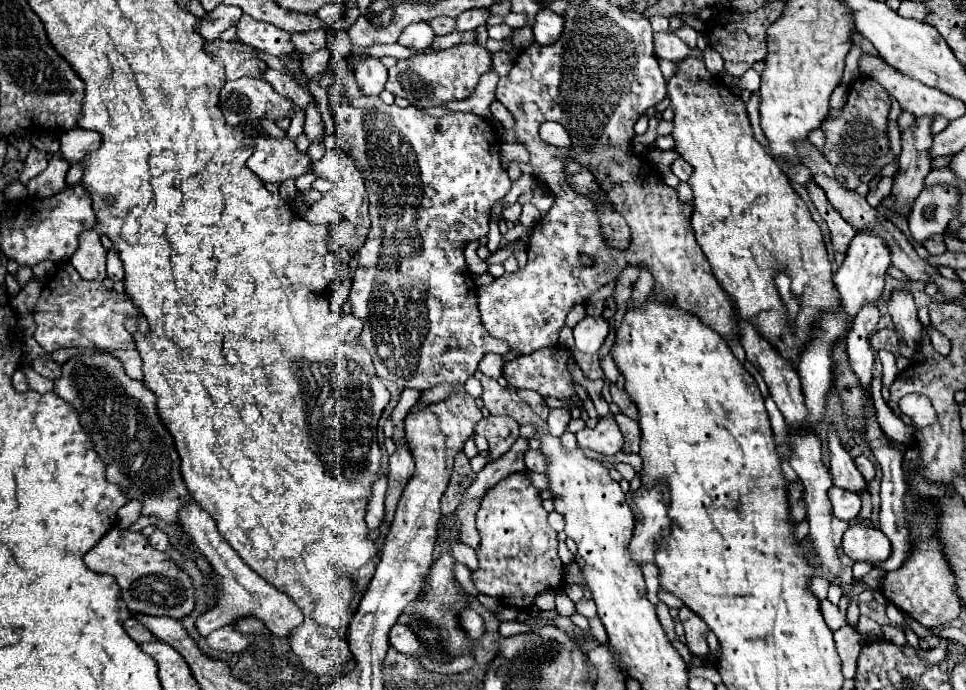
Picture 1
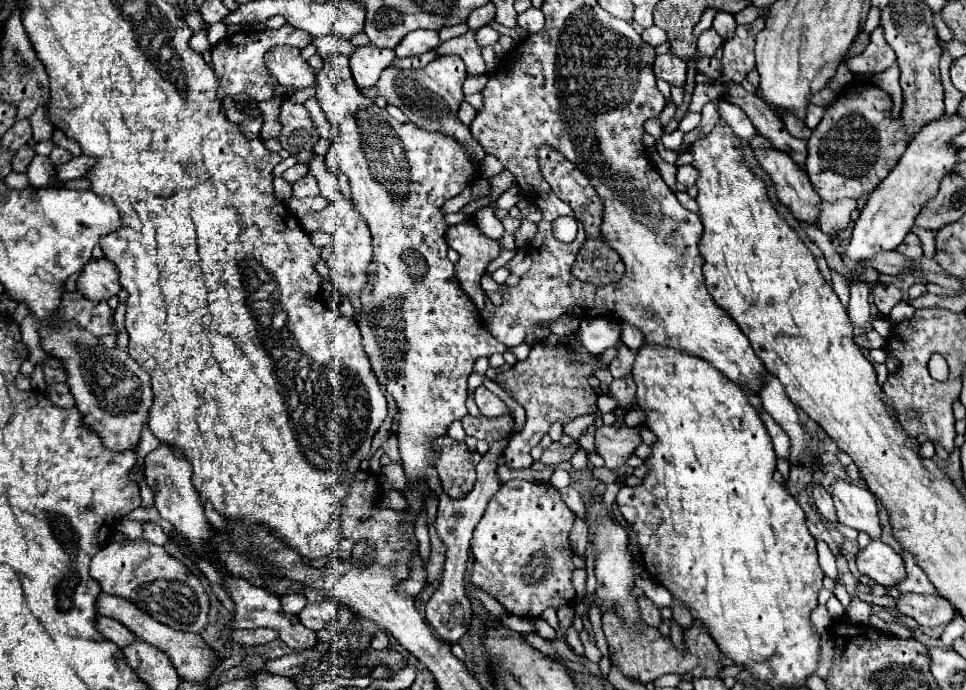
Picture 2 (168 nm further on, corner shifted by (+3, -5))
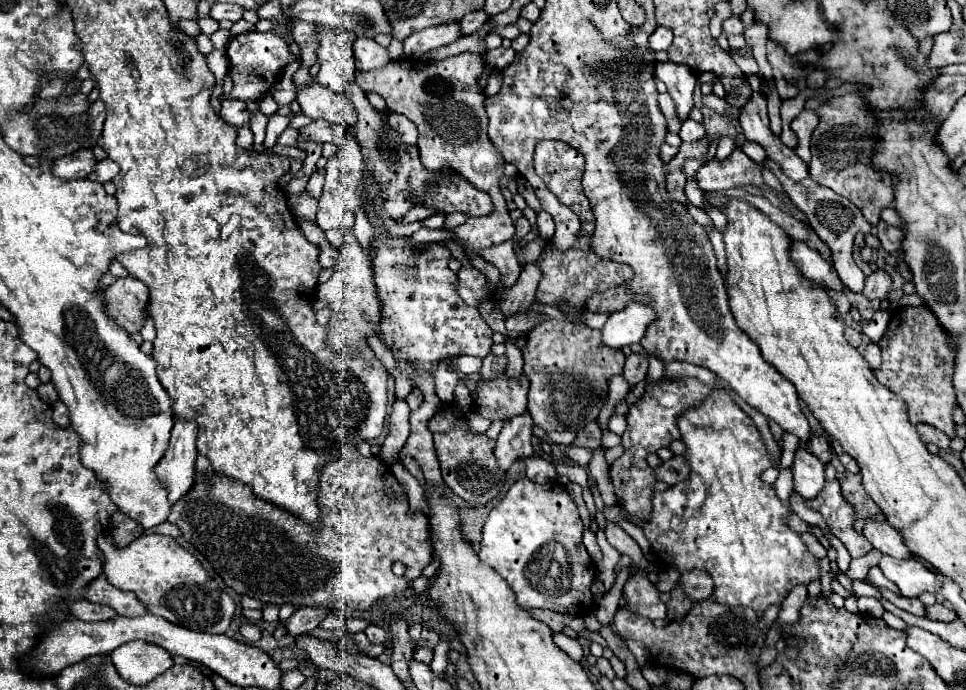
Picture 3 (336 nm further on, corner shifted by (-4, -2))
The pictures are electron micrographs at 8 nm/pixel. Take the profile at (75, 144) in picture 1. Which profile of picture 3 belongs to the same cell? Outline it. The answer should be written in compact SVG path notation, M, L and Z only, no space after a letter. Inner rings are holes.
M106 158L106 160L96 162L96 170L92 174L88 174L88 178L94 180L94 182L108 182L108 180L114 180L114 176L118 172L120 172L118 164L112 162L110 158Z

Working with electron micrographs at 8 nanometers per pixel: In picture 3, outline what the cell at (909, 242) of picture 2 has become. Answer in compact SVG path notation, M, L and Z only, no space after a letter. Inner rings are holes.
M884 220L878 222L878 238L882 242L882 248L886 252L896 252L902 250L902 242L904 242L904 232L898 226L890 226Z

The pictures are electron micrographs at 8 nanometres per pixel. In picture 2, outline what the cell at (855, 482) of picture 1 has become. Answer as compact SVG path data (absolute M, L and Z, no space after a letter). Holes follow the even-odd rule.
M837 481L833 485L833 501L839 523L867 533L869 539L879 539L881 527L877 501L865 487L853 487L847 481Z

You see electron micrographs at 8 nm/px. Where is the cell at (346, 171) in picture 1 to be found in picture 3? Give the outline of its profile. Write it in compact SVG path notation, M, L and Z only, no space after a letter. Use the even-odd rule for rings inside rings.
M353 233L343 234L343 243L338 250L340 256L336 260L332 278L326 284L318 286L316 298L328 300L328 308L334 310L334 316L328 322L332 326L332 334L330 334L332 348L342 356L350 356L352 348L362 338L376 332L376 324L380 322L380 304L376 298L372 264L368 260L366 250L356 240L356 236Z

